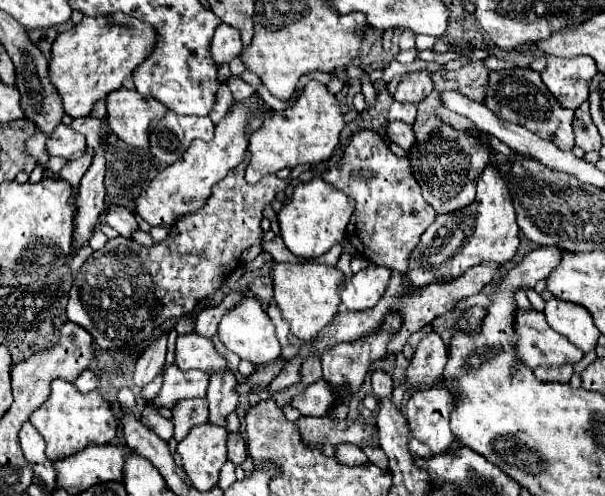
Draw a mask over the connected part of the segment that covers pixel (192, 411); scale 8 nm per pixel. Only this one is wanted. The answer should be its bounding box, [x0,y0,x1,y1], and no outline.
[173,399,209,441]

